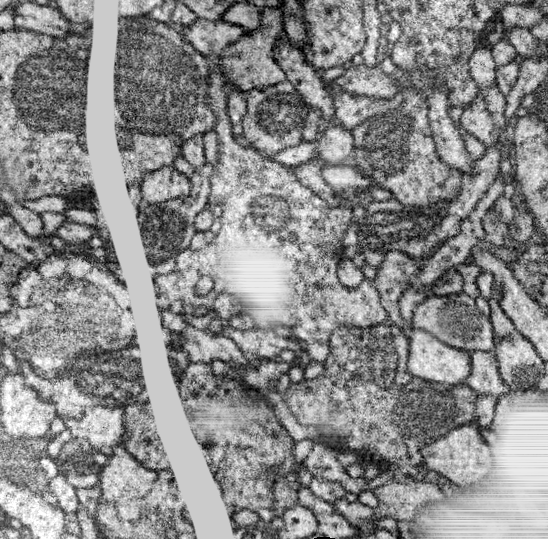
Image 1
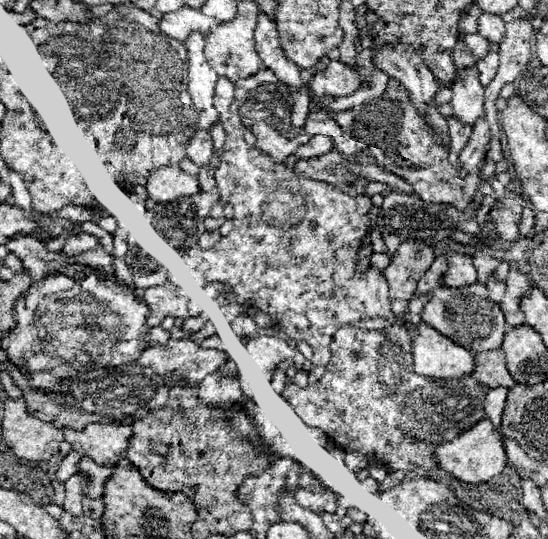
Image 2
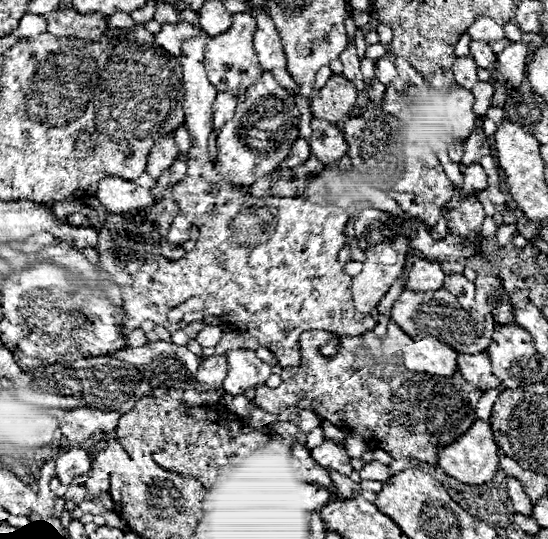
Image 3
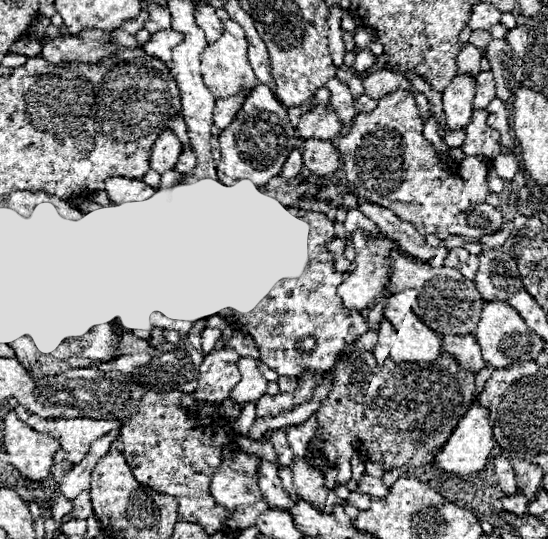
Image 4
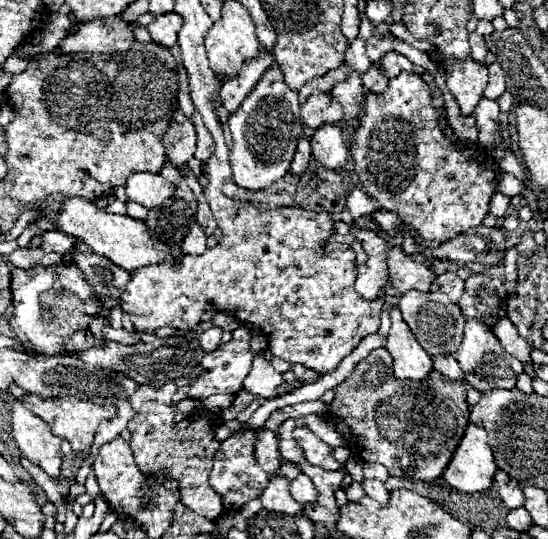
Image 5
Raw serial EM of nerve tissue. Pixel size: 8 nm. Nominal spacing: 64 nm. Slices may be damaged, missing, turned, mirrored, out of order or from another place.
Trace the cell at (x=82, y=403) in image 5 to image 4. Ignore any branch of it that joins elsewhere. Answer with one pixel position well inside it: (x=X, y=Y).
(x=78, y=435)

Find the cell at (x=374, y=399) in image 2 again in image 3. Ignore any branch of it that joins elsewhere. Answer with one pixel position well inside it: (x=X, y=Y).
(x=366, y=391)

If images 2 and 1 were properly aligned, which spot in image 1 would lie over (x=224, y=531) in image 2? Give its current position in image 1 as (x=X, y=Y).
(x=244, y=510)

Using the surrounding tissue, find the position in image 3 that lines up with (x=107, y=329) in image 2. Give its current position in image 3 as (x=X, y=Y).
(x=94, y=322)

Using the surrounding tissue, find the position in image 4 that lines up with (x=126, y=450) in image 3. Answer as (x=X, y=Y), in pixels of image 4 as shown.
(x=128, y=457)

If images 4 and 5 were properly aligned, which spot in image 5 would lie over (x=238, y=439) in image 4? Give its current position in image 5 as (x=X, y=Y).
(x=243, y=424)

